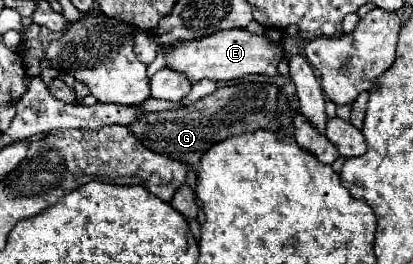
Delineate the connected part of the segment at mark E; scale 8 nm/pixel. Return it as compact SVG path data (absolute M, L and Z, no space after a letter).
M246 29L216 31L208 37L192 39L192 41L178 39L164 49L166 67L180 71L192 83L196 83L200 79L230 81L230 79L238 79L238 77L244 77L244 75L250 75L250 73L262 73L262 75L274 77L274 75L278 75L276 65L278 65L278 59L282 55L284 55L282 45L274 45L264 35L254 35Z

